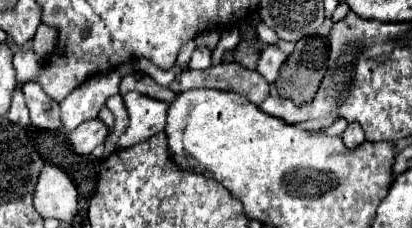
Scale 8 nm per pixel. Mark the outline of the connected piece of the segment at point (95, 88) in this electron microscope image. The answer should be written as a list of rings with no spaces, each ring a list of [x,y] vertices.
[[[106,72],[92,76],[86,84],[78,86],[60,102],[62,124],[70,132],[86,120],[94,120],[104,106],[104,102],[118,94],[121,75],[118,72]]]

